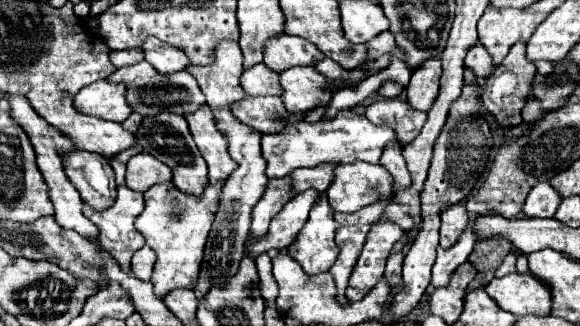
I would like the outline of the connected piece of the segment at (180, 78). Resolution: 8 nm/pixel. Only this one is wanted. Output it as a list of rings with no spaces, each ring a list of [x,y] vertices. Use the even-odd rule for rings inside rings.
[[[141,61],[141,63],[131,65],[131,67],[117,69],[109,77],[109,81],[113,81],[113,83],[121,81],[121,83],[127,85],[127,101],[141,115],[157,115],[157,113],[163,113],[163,111],[187,115],[191,111],[197,111],[205,103],[205,97],[203,97],[203,93],[201,93],[201,89],[199,89],[193,75],[189,75],[187,71],[181,71],[181,73],[175,73],[175,75],[161,75],[147,61]],[[183,89],[185,89],[185,93],[189,97],[189,103],[179,101],[179,95],[181,95]]]

